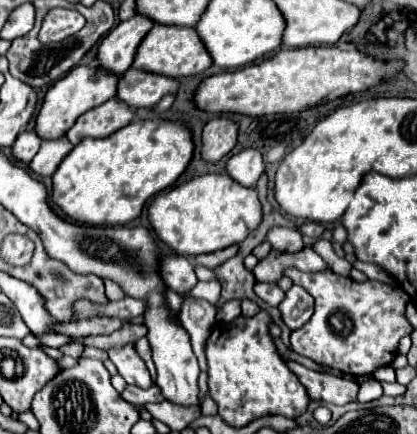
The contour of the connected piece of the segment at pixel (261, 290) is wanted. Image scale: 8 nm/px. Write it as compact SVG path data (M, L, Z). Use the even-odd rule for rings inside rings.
M256 282L254 292L262 300L266 300L270 306L278 306L284 300L284 290L274 282Z

